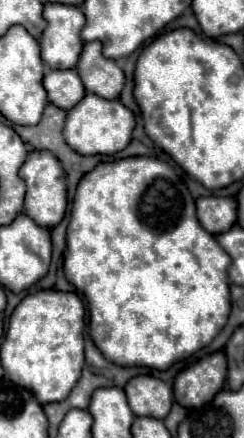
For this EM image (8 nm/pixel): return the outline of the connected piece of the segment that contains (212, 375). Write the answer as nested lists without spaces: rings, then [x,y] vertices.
[[[223,351],[211,353],[203,361],[181,371],[175,379],[175,399],[179,405],[199,409],[211,403],[213,397],[223,389],[227,375],[227,359]]]

